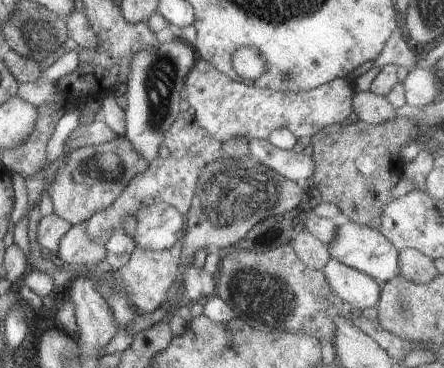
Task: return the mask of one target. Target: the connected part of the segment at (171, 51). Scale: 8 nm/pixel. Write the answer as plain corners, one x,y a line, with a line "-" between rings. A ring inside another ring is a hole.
182,38
161,42
157,49
143,49
131,57
131,71
127,77
125,99
125,137
135,151
149,163
159,157
159,148
167,129
179,117
179,103
188,71
195,65
195,49

